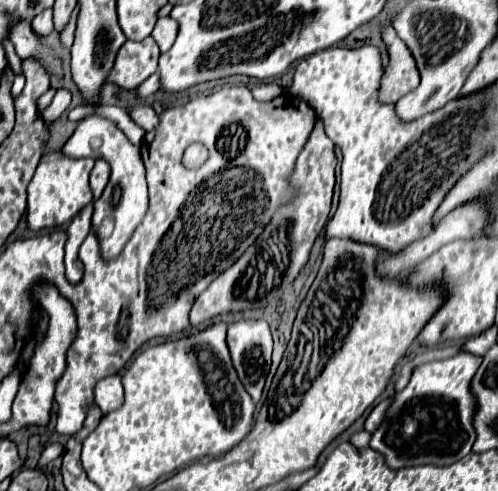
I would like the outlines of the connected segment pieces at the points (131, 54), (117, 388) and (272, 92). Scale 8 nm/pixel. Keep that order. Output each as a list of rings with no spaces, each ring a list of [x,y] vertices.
[[[151,36],[141,42],[127,40],[117,52],[117,60],[107,74],[107,82],[113,82],[125,90],[135,90],[157,70],[157,62],[159,46]]]
[[[121,374],[107,376],[97,382],[95,386],[95,402],[101,408],[103,414],[109,414],[117,408],[123,406],[123,384],[121,384]]]
[[[267,82],[267,84],[261,84],[261,86],[255,86],[255,88],[253,88],[253,96],[255,96],[257,100],[275,98],[275,96],[279,96],[281,92],[283,92],[283,88],[281,88],[279,84],[275,84],[275,82]]]

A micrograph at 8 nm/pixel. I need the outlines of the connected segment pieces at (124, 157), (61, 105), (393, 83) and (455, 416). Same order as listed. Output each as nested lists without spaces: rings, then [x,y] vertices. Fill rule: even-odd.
[[[87,116],[79,122],[79,126],[75,128],[73,136],[65,142],[63,146],[63,156],[71,156],[71,158],[79,158],[81,156],[81,146],[91,146],[91,136],[101,136],[101,144],[97,146],[97,158],[107,158],[107,162],[111,164],[111,178],[107,188],[103,190],[101,198],[93,202],[93,230],[97,230],[97,226],[105,220],[105,218],[113,218],[115,228],[111,232],[109,238],[99,240],[101,246],[101,256],[105,260],[113,260],[117,258],[125,244],[129,242],[129,238],[133,236],[133,230],[137,228],[137,224],[141,222],[141,218],[145,216],[147,208],[149,208],[149,190],[147,190],[147,178],[145,178],[145,166],[141,160],[141,152],[137,146],[133,146],[129,142],[129,138],[123,134],[123,130],[111,122],[105,120],[101,116]]]
[[[67,89],[57,90],[50,105],[41,113],[41,117],[47,123],[52,123],[58,119],[68,108],[72,99],[71,93]]]
[[[386,24],[382,29],[382,39],[389,50],[389,64],[383,74],[381,84],[381,100],[383,102],[397,102],[397,94],[407,94],[417,88],[419,72],[415,60],[405,46],[405,42],[395,34],[391,24]]]
[[[459,352],[453,358],[427,362],[415,368],[407,388],[395,394],[395,404],[393,408],[389,408],[389,414],[393,416],[389,416],[371,436],[369,446],[385,456],[389,468],[399,470],[421,464],[449,466],[471,452],[471,446],[475,442],[475,430],[471,424],[475,398],[471,396],[469,382],[479,364],[479,356]]]

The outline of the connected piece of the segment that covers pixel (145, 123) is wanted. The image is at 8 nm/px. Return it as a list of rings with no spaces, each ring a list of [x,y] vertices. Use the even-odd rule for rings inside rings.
[[[135,106],[129,110],[129,114],[145,130],[155,130],[155,126],[159,126],[159,118],[151,106]]]

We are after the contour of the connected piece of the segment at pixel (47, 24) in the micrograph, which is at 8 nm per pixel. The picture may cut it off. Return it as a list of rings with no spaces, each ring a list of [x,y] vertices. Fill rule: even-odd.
[[[53,8],[43,10],[31,20],[31,26],[37,34],[51,34],[53,32]]]

